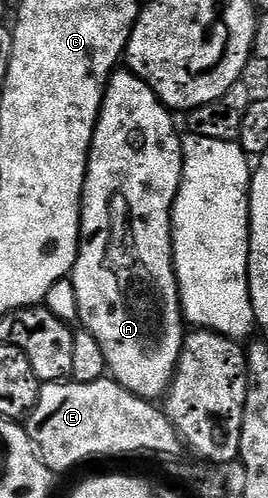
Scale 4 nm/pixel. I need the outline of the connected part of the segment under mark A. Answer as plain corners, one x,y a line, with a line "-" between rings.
116,71
107,80
107,88
103,90
103,106
99,108
99,118
93,131
91,150
87,156
87,174
83,184
83,206
79,216
79,250
69,278
73,291
77,295
79,321
82,328
91,333
93,339
97,339
101,355
105,355
106,372
109,374
110,380
116,381
133,395
148,399
159,399
166,394
171,380
175,377
175,368
179,362
179,352
185,336
183,308
179,306
179,284
175,274
173,247
171,246
171,212
175,206
183,174
183,137
171,117
174,117
172,110
161,104
154,91
136,73

